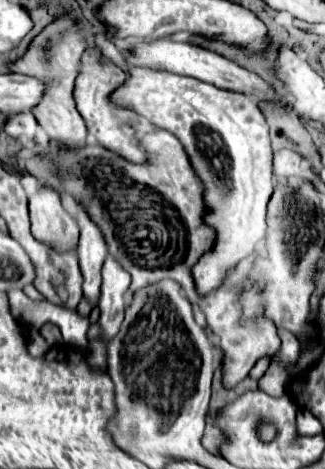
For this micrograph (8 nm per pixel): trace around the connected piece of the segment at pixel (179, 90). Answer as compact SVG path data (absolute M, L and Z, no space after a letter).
M131 70L125 86L117 90L117 102L133 106L137 114L149 118L157 128L175 134L205 182L209 202L205 222L217 230L219 240L217 246L193 266L193 278L197 278L201 294L209 294L229 270L255 252L257 240L265 234L265 214L273 194L269 126L253 98L195 78L157 70Z

